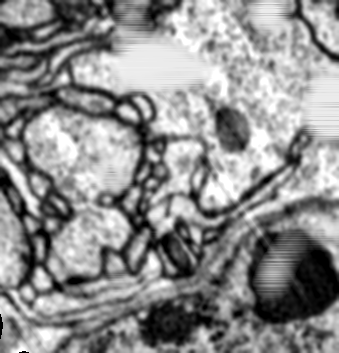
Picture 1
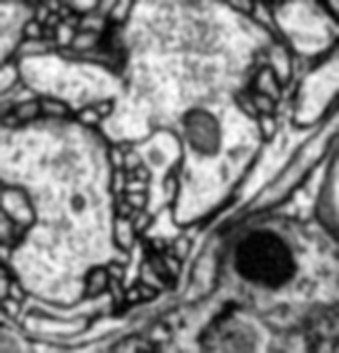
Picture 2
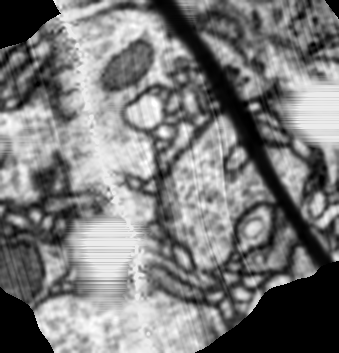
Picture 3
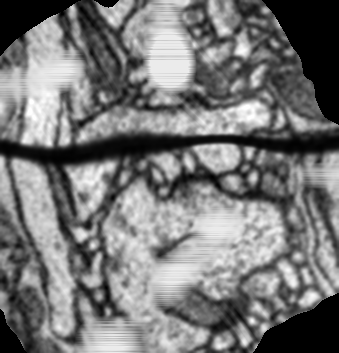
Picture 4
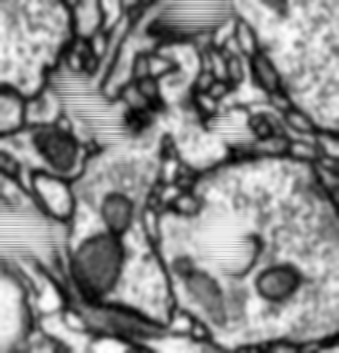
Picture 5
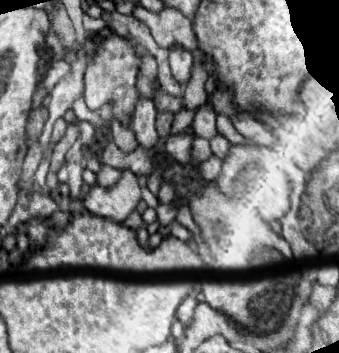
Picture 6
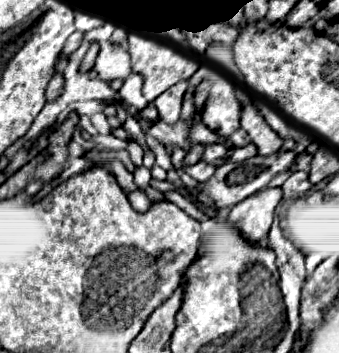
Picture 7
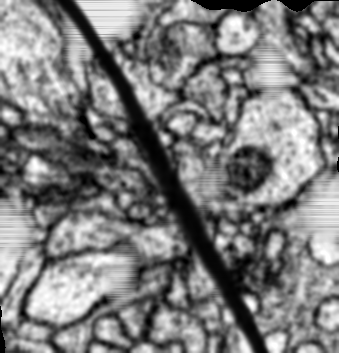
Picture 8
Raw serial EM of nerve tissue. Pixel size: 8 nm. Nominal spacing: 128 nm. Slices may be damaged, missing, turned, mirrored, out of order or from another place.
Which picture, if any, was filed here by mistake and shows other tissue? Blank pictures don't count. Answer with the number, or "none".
8

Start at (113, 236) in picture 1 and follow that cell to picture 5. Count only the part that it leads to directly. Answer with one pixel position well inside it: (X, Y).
(277, 200)

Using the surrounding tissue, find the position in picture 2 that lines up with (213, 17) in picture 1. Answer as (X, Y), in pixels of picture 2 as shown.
(169, 9)

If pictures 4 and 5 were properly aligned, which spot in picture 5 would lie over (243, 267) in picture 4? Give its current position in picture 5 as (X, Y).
(306, 212)

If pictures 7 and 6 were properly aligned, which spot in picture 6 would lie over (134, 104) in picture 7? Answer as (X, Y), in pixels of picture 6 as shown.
(106, 151)

